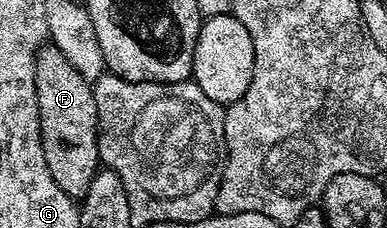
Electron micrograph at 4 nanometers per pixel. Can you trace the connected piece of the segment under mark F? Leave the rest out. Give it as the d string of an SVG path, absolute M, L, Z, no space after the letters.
M45 46L36 56L36 89L46 166L50 166L54 182L66 190L71 200L83 201L86 190L90 190L90 182L101 167L96 141L98 106L94 102L92 84L70 66L62 50Z

